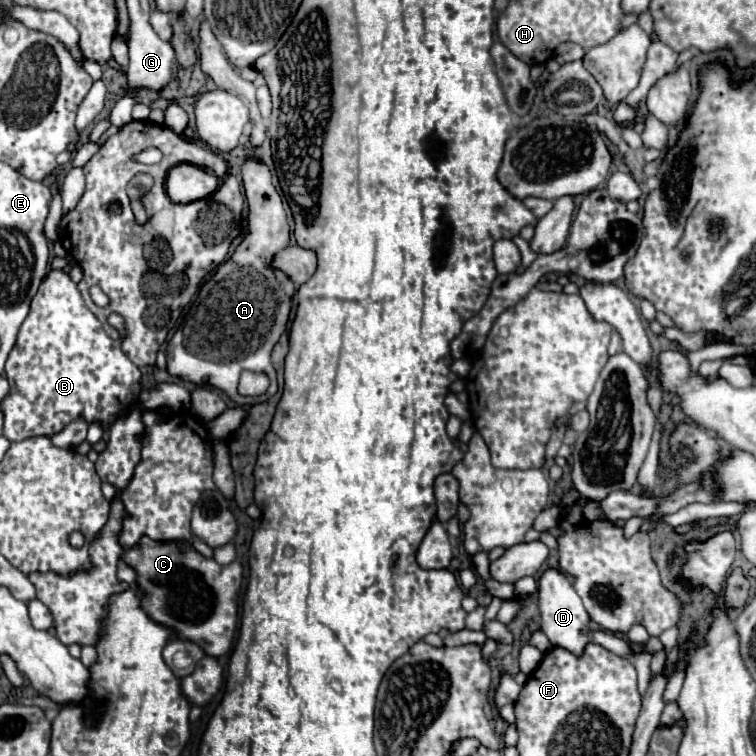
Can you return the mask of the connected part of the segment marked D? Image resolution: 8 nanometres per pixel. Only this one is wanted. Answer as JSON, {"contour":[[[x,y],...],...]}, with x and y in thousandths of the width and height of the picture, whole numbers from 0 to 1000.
{"contour":[[[725,751],[714,767],[712,767],[712,802],[717,810],[717,836],[728,844],[733,854],[746,854],[749,860],[757,860],[759,865],[767,865],[772,854],[778,852],[778,839],[772,836],[780,815],[770,802],[767,788],[762,786],[757,770],[751,762],[738,751]]]}

